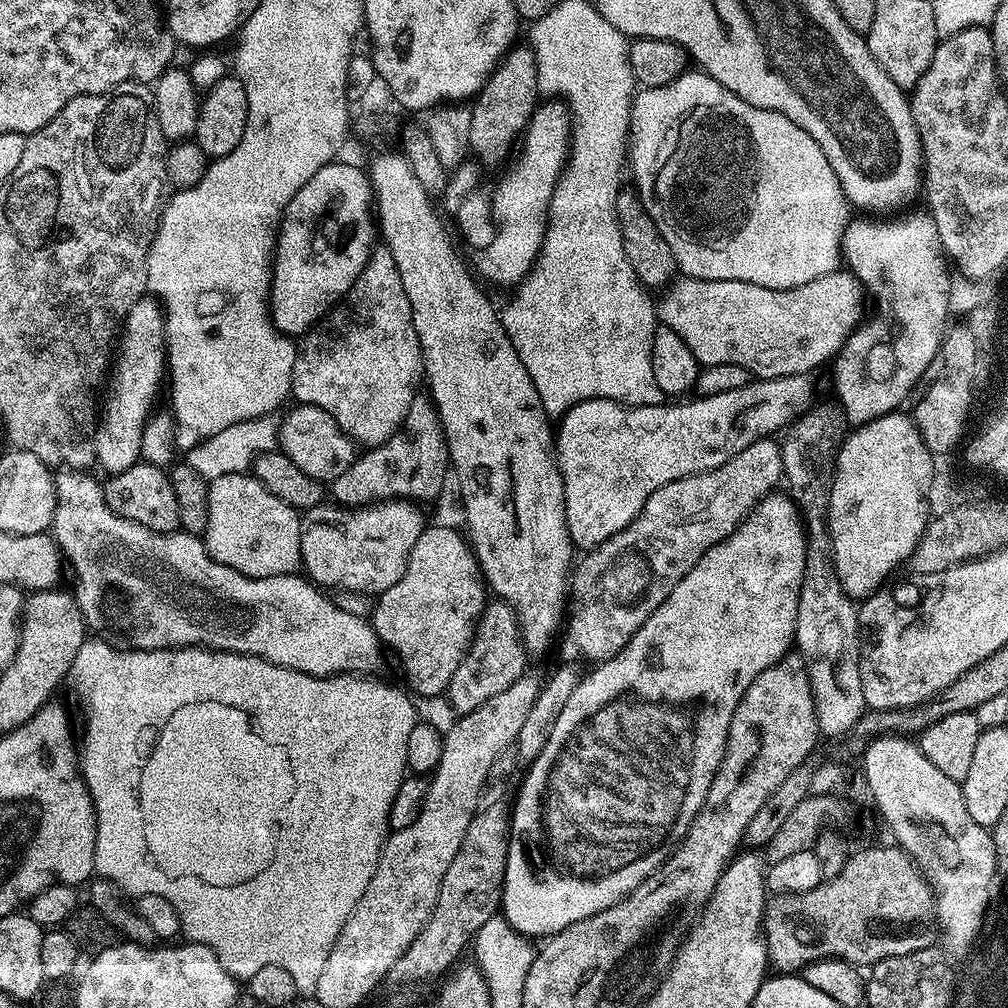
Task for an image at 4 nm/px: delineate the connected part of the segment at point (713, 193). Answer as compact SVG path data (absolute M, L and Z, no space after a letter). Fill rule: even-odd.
M686 70L674 82L657 88L646 88L635 93L630 114L630 176L636 179L634 185L638 199L644 203L644 209L654 218L654 226L666 238L670 250L676 259L677 269L685 277L693 280L737 280L738 282L754 282L767 288L797 288L806 282L814 282L814 278L824 276L828 272L837 271L842 260L842 241L844 228L850 219L850 205L844 197L842 186L818 142L806 134L790 118L780 112L762 110L758 106L750 106L750 102L742 102L726 86L714 82L705 72Z

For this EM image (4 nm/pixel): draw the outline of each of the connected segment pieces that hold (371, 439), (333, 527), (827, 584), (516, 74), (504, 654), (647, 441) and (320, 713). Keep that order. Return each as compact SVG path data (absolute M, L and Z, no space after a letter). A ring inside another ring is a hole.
M383 246L373 247L370 258L366 262L362 274L358 274L358 278L354 282L352 289L345 294L344 299L335 308L331 309L328 315L311 332L303 337L302 343L299 345L296 353L294 374L292 375L291 395L294 397L295 403L318 406L322 410L326 410L326 414L333 416L340 428L344 432L347 432L359 445L375 446L385 444L398 431L400 423L406 418L406 410L410 410L410 402L414 402L414 398L418 394L419 388L416 387L419 384L421 387L422 377L424 376L424 352L420 349L418 334L414 330L414 318L410 310L410 298L406 298L406 290L402 290L402 277L398 274L398 266L394 262L394 254L390 254L388 248Z
M391 500L362 508L345 508L325 502L307 509L300 522L300 563L307 579L324 590L345 588L348 592L365 592L372 597L390 590L390 586L394 586L394 582L406 574L410 550L414 550L414 542L418 542L426 527L426 521L415 508L413 503L405 500Z
M832 406L832 408L818 408L814 412L811 412L812 411L809 411L806 415L803 415L796 423L793 423L791 427L787 429L786 434L788 434L788 437L782 440L782 447L780 449L780 453L782 454L782 466L784 467L782 480L785 485L788 483L788 489L786 489L787 495L790 497L792 503L800 509L800 518L804 522L804 545L806 546L806 566L802 570L802 586L798 594L798 618L796 619L794 644L808 666L808 677L812 682L814 706L816 707L816 721L818 722L821 733L828 734L828 732L838 732L837 734L848 734L852 731L855 724L859 722L859 719L864 716L866 711L864 691L862 690L862 674L860 673L860 645L862 643L862 637L860 635L858 608L852 597L846 594L846 590L842 590L842 582L838 578L836 567L834 566L832 535L828 532L828 507L830 506L830 494L832 493L832 479L836 473L836 454L840 450L840 445L844 442L846 421L843 412L836 406Z
M513 46L497 64L490 78L471 101L471 151L480 156L500 156L512 143L521 139L542 100L538 86L538 62L531 47Z
M496 598L485 603L484 611L476 622L476 630L472 638L472 644L468 647L468 653L464 660L454 670L454 678L450 678L446 689L446 697L452 703L456 714L463 714L478 709L488 698L506 690L519 676L526 672L524 656L526 649L521 635L520 621L516 618L516 612L509 604Z
M807 372L773 380L756 378L746 386L738 386L738 390L726 390L726 394L697 395L696 400L637 408L606 398L579 400L559 417L554 432L554 455L564 483L566 526L573 545L580 550L596 548L622 531L640 513L642 506L646 506L654 490L675 480L714 470L734 458L734 454L742 454L746 446L775 437L779 428L785 429L810 406L812 379Z
M85 639L82 650L78 654L78 658L74 658L66 677L67 683L69 685L72 683L72 688L76 691L76 700L80 703L81 710L84 711L84 741L79 741L78 744L78 763L80 765L80 775L83 776L86 782L88 793L94 802L94 810L96 811L95 871L101 877L115 881L121 891L129 897L139 898L146 894L162 894L162 898L166 898L166 902L170 902L178 910L181 933L193 944L210 946L210 950L214 950L218 954L222 966L226 966L226 970L230 975L243 978L243 976L256 976L263 968L281 968L292 979L293 985L291 984L291 987L301 997L315 997L318 977L321 976L322 970L326 966L326 958L330 958L330 950L334 946L338 934L342 934L342 926L346 926L346 918L350 918L354 906L358 906L362 894L366 894L366 886L370 886L370 878L374 878L374 870L380 861L380 851L384 848L385 839L390 832L388 827L390 802L394 802L394 794L398 794L398 786L402 786L404 781L408 767L406 746L410 739L410 732L414 730L418 723L416 708L412 705L413 697L407 691L404 693L402 689L395 688L392 684L383 684L380 680L372 680L376 678L368 674L311 676L305 672L279 668L257 656L242 656L239 652L217 652L211 648L201 648L199 646L159 648L153 652L120 648L111 648L104 640Z

